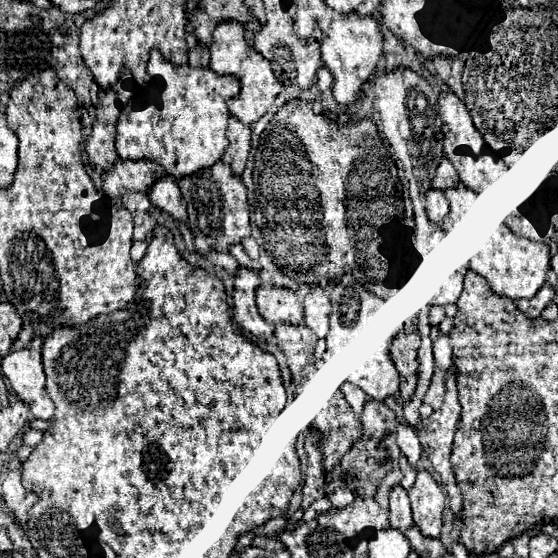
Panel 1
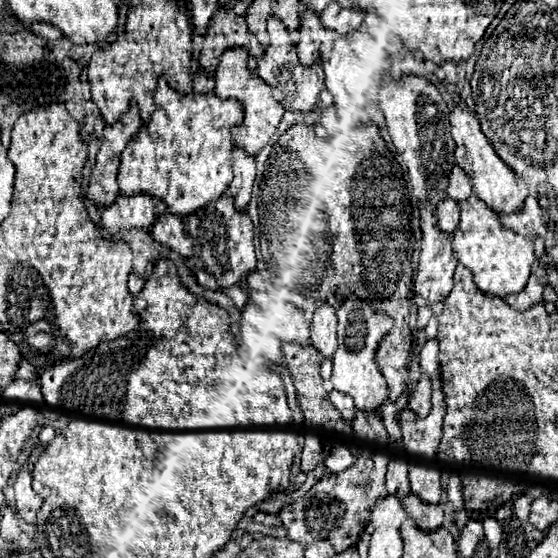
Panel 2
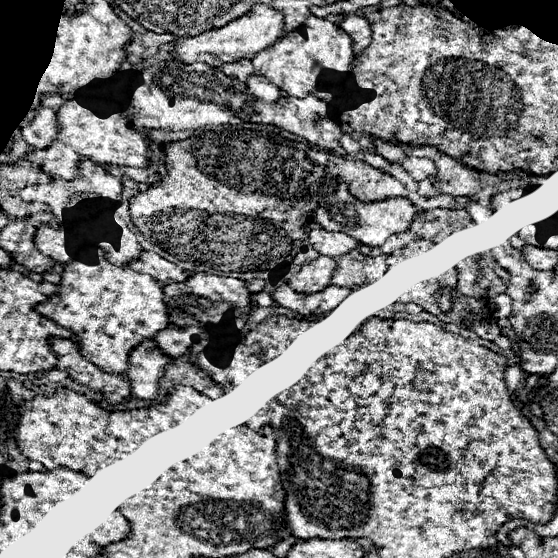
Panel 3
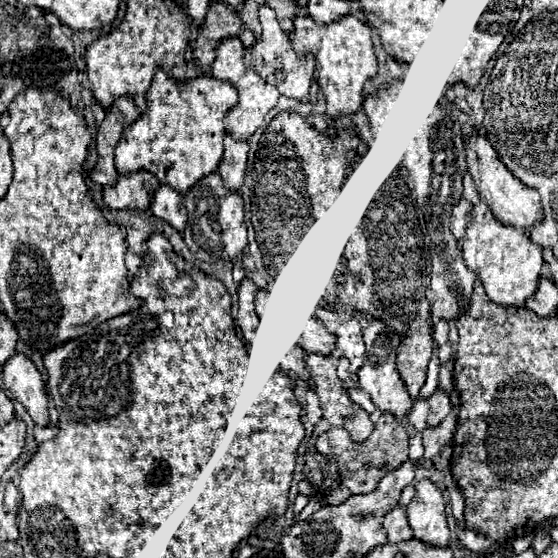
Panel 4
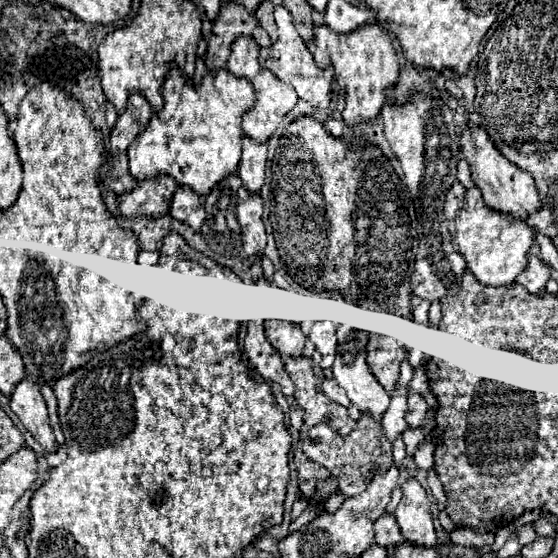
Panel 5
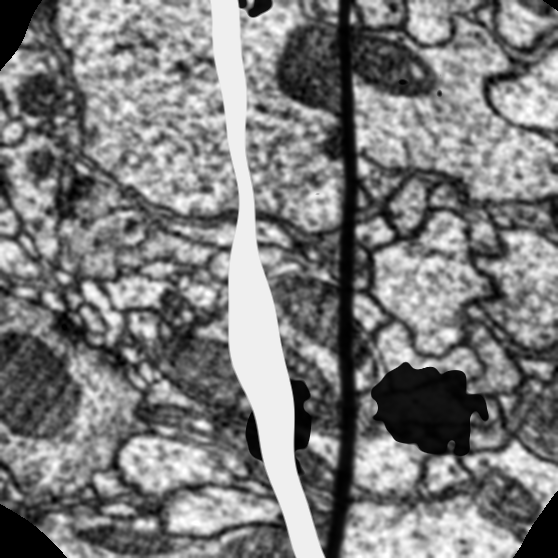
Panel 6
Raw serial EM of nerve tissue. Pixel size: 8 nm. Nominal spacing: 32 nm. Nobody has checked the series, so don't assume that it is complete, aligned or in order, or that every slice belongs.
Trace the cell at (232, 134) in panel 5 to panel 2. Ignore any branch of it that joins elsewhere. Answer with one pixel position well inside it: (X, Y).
(185, 154)

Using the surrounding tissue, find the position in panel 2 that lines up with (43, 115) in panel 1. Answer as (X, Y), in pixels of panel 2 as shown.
(45, 144)

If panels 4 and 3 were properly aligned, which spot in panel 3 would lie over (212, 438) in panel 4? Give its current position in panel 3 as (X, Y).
(419, 400)

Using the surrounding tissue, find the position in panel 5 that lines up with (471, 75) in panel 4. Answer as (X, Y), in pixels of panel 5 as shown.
(460, 55)

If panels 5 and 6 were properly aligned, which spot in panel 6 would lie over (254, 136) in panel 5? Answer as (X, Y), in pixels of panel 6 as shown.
(390, 330)

